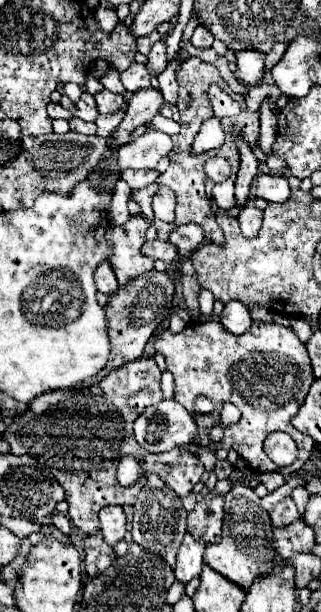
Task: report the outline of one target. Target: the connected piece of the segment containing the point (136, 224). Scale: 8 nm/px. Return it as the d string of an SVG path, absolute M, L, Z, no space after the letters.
M131 216L125 224L107 228L105 236L113 244L109 262L119 280L119 286L125 286L131 278L153 270L153 260L139 256L139 248L145 242L147 226L149 222L143 220L143 216Z

